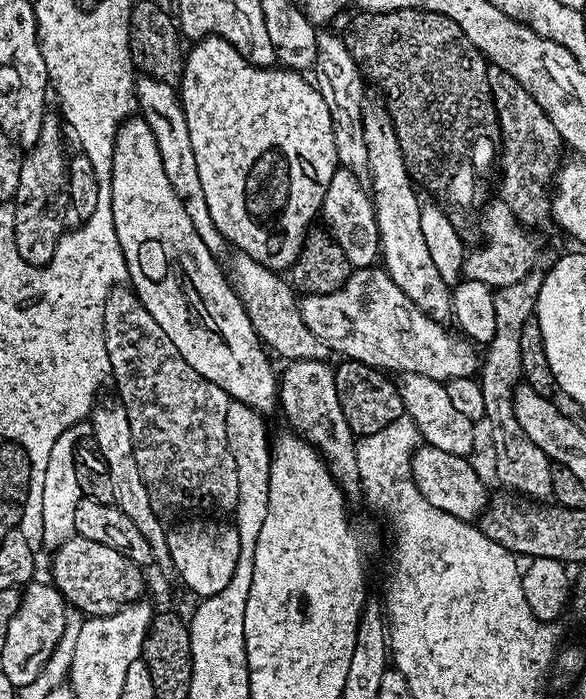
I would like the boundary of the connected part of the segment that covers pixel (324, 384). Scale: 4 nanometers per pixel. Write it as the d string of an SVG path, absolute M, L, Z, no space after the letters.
M289 360L283 366L284 372L282 368L278 376L278 408L288 419L287 427L323 456L345 497L359 497L358 437L350 430L346 414L342 414L333 365L322 360Z

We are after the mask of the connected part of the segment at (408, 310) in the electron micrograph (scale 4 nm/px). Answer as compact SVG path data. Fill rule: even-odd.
M383 267L357 268L349 274L346 282L338 290L330 294L305 295L299 301L298 307L302 314L302 322L306 322L309 330L329 350L333 353L341 352L339 355L349 360L360 360L371 368L387 369L392 374L426 374L426 378L434 378L441 382L463 376L475 377L481 371L482 356L477 345L455 331L447 332L441 321L430 318L425 312L418 310L418 306L414 306L414 302L406 298L402 290L398 290L398 286L388 277Z

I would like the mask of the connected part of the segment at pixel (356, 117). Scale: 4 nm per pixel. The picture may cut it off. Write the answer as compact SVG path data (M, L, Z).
M321 31L316 37L318 54L314 65L314 83L317 92L322 94L324 107L330 110L330 122L334 130L336 158L343 167L357 174L367 173L368 151L364 141L364 127L360 116L364 113L366 93L365 81L362 79L360 67L354 62L347 43L340 40L332 32Z

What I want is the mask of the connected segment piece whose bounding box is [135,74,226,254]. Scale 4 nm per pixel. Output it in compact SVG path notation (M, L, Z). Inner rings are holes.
M143 74L135 77L135 89L139 115L154 134L158 154L162 156L162 170L166 170L166 178L170 178L174 194L178 194L194 230L198 230L198 238L206 242L213 254L220 254L226 248L226 241L218 226L214 226L214 218L210 218L210 209L206 207L206 194L202 190L202 181L198 178L198 162L194 162L194 146L190 146L190 130L186 126L186 114L180 105L177 89Z

